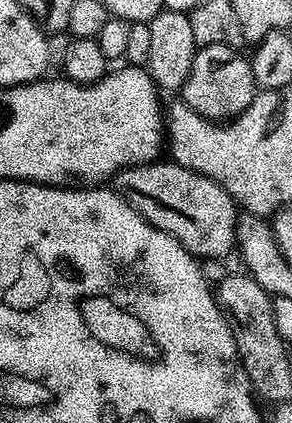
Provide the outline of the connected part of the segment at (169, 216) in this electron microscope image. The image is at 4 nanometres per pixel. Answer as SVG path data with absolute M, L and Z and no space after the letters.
M162 164L136 165L122 170L113 178L113 192L131 205L152 228L173 237L195 258L233 254L238 243L236 222L240 216L234 198L201 173Z

